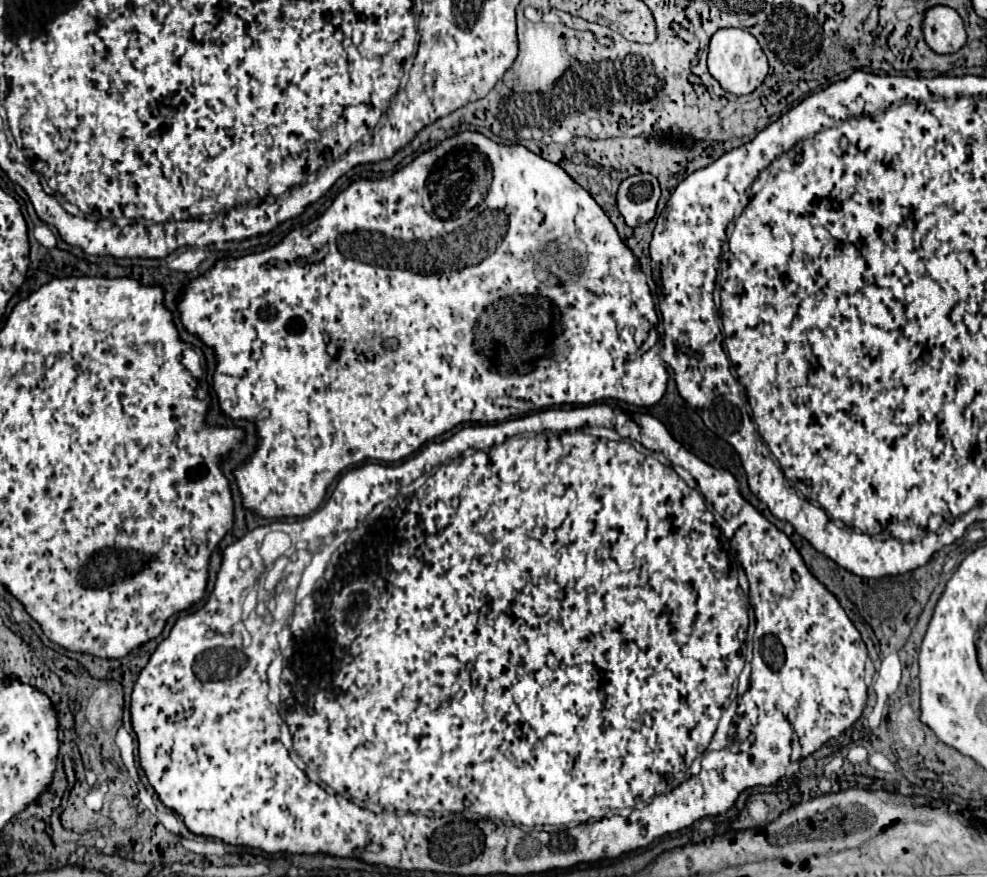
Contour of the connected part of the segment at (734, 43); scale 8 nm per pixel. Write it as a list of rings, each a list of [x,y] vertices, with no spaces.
[[[720,28],[710,38],[708,70],[724,90],[742,96],[742,94],[750,94],[754,88],[758,88],[764,82],[768,74],[768,62],[766,62],[766,54],[762,52],[760,44],[750,32],[738,28]]]

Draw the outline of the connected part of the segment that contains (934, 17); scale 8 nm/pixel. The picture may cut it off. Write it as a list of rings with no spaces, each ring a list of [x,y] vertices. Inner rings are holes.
[[[936,4],[924,12],[922,34],[926,44],[938,54],[956,52],[966,44],[966,30],[960,14],[942,4]]]

